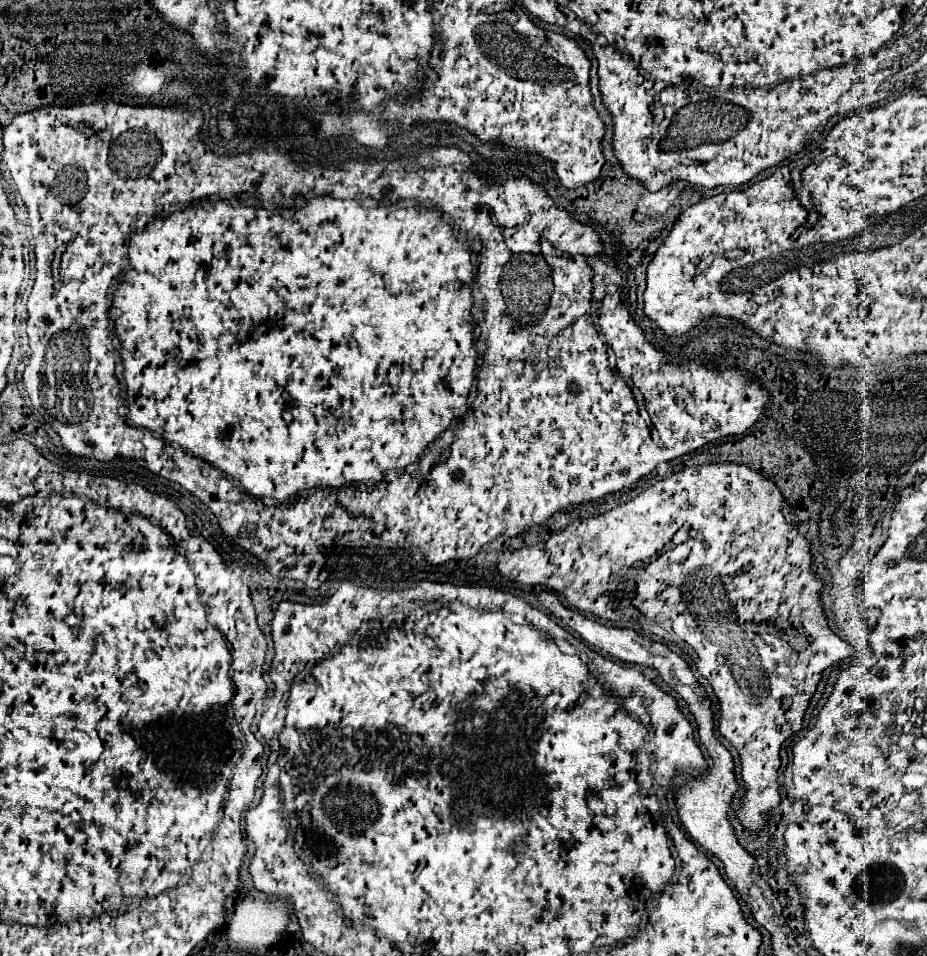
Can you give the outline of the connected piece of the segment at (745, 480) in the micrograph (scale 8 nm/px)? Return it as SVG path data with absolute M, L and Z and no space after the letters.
M735 463L697 465L691 469L683 469L683 471L675 473L673 477L651 485L649 489L645 489L643 493L639 493L635 499L631 499L629 503L625 503L621 507L615 507L599 517L577 519L567 529L551 535L547 543L539 543L535 547L523 547L515 553L503 553L499 557L497 567L499 567L499 573L509 577L511 581L517 581L523 585L545 585L545 587L557 591L559 595L563 595L567 599L567 603L571 607L575 607L577 611L587 611L587 613L593 613L603 619L607 619L607 611L615 611L615 597L631 597L633 605L649 621L651 633L659 635L665 641L681 643L681 647L693 657L692 660L697 665L699 673L705 679L709 679L709 683L715 689L715 695L719 697L719 707L721 707L719 733L727 741L731 741L741 755L741 767L743 767L741 775L745 779L746 791L741 808L736 813L737 817L751 831L757 831L765 825L767 811L779 803L777 769L781 765L781 759L779 759L781 743L801 729L803 713L809 707L809 699L817 689L823 669L827 669L835 661L853 653L853 649L845 641L841 641L825 623L825 617L821 613L821 601L819 601L821 583L817 581L817 577L811 571L811 555L809 555L807 541L803 539L803 535L801 537L797 535L797 521L793 517L793 509L783 499L781 491L777 489L777 485L773 481L765 479L763 475L759 475L757 471L751 471L745 465L735 465Z

